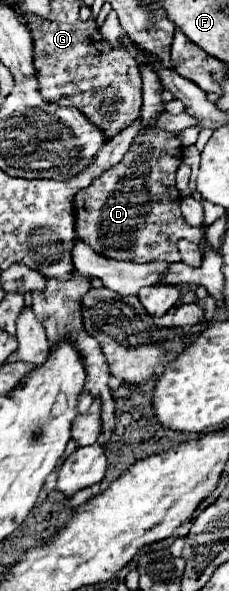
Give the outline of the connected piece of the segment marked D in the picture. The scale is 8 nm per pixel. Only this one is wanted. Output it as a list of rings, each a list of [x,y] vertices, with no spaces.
[[[148,64],[142,66],[142,122],[146,128],[132,142],[128,154],[118,166],[114,166],[114,170],[106,170],[102,178],[76,194],[76,232],[94,252],[112,260],[146,264],[156,262],[158,258],[166,258],[174,262],[178,260],[176,242],[180,238],[186,238],[194,244],[200,244],[202,228],[188,226],[184,222],[180,210],[180,192],[174,182],[176,170],[182,162],[182,140],[180,134],[172,134],[166,130],[152,132],[156,118],[164,112],[164,100],[160,96],[164,88],[154,68],[148,68]]]

